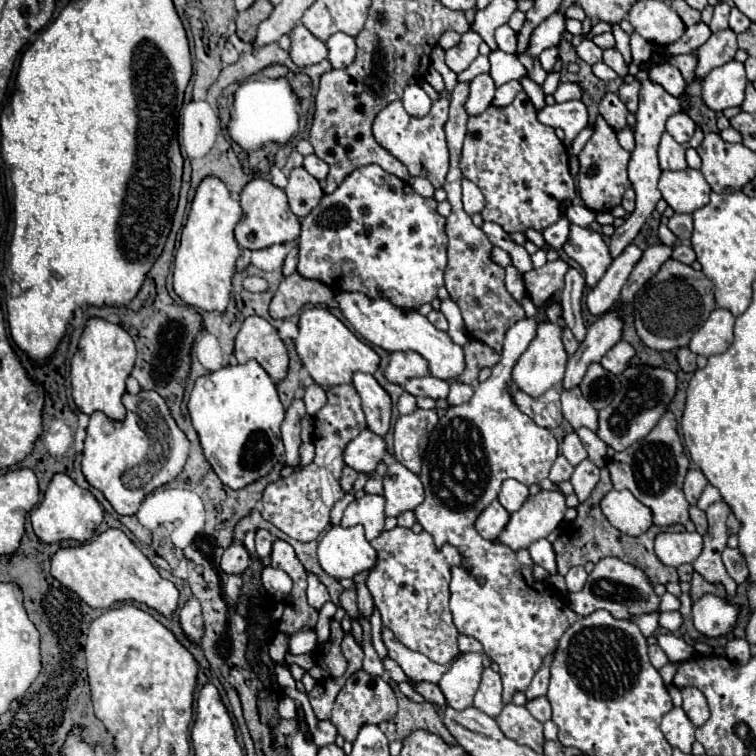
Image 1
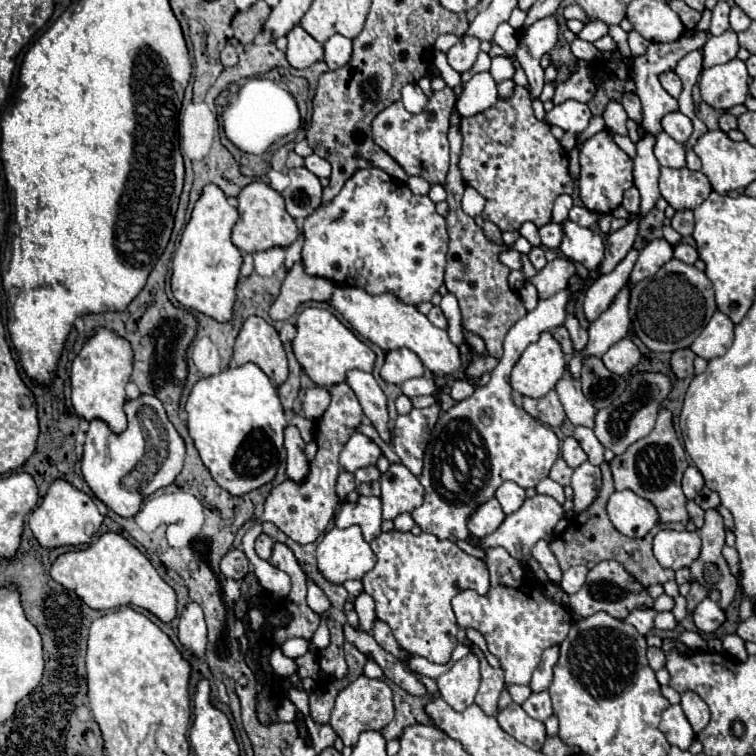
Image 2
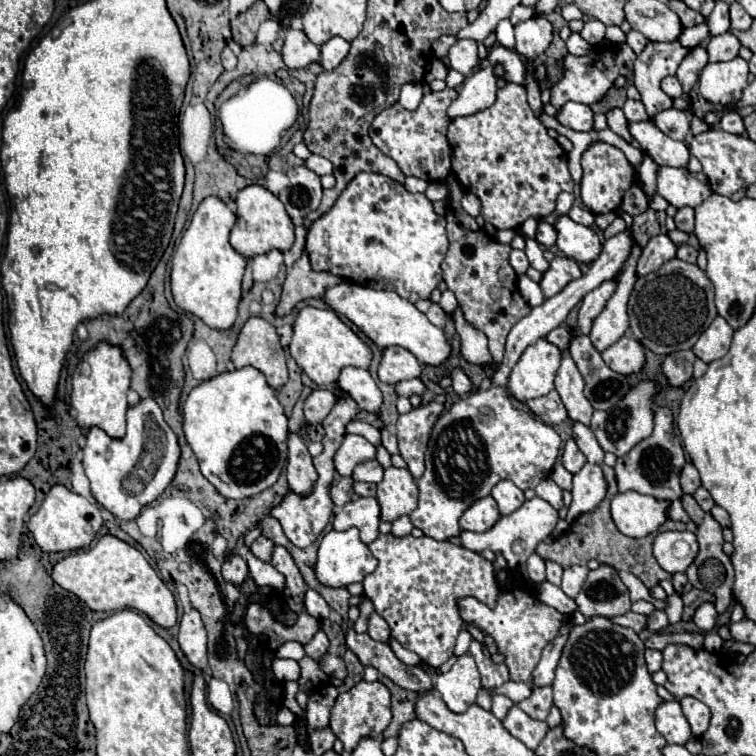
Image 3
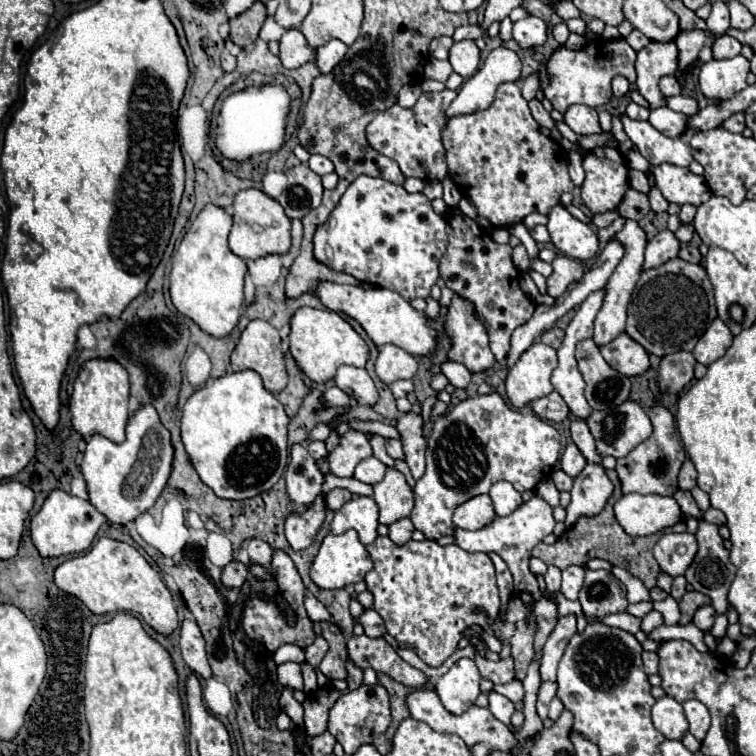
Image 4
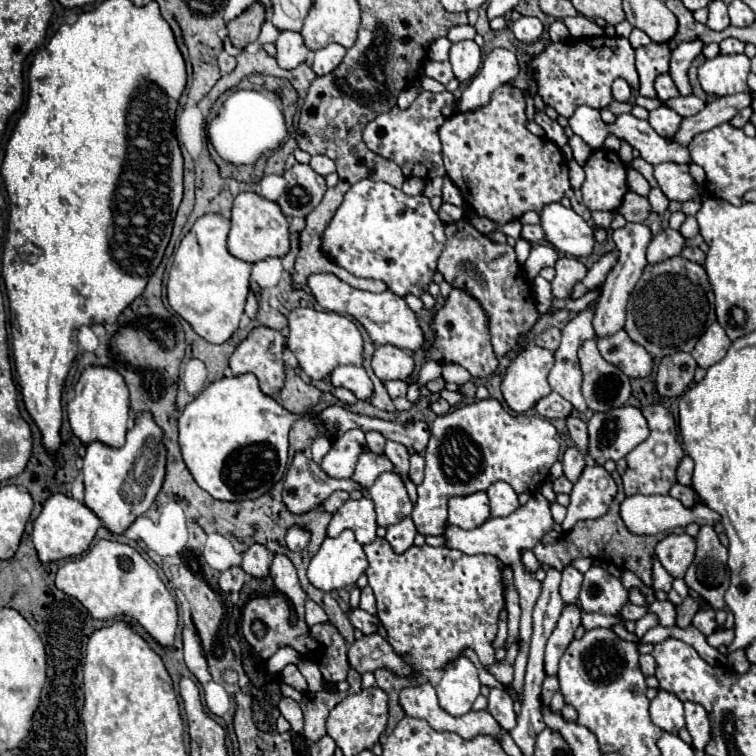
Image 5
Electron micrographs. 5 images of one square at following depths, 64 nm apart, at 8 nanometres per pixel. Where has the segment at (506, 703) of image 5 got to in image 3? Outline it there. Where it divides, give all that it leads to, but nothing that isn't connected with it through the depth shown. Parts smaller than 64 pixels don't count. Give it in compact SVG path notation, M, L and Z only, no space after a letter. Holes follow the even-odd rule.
M494 696L494 702L492 702L492 714L496 716L496 718L504 718L506 716L506 712L510 710L510 706L512 706L514 702L508 698L508 696Z

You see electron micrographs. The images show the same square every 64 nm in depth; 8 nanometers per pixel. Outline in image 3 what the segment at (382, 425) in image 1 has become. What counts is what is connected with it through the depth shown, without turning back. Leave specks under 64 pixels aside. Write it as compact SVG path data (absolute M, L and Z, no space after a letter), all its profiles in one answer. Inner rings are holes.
M352 366L344 368L338 380L338 386L344 388L344 392L348 392L362 410L370 414L380 414L382 392L368 370L352 368ZM382 428L380 432L382 432L382 444L384 444L384 448L386 448L390 454L396 454L396 452L398 452L396 436L394 436L394 434L390 434L390 430L388 430L388 428Z

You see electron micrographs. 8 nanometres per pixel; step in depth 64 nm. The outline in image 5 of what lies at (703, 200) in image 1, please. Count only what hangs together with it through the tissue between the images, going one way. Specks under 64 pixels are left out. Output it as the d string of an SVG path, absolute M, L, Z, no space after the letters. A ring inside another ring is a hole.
M674 162L658 164L654 166L654 176L668 200L686 202L700 198L702 190L700 186L696 186L686 164L674 164Z

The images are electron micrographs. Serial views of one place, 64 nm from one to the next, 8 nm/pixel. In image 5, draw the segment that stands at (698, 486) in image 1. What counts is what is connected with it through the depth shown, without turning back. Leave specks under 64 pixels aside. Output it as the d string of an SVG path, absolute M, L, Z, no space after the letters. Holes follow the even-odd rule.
M684 456L680 466L678 466L678 482L684 484L684 486L690 486L692 484L692 472L694 472L694 462L690 456Z

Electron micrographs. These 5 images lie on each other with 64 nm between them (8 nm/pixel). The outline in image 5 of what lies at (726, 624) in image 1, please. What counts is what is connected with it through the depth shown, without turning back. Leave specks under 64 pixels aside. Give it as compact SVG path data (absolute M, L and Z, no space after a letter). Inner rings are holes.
M706 608L706 610L698 610L692 624L704 634L704 636L710 636L714 630L716 630L716 620L714 620L716 612L712 608Z

